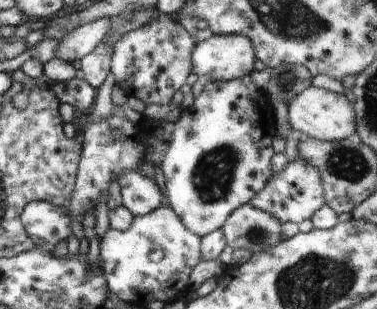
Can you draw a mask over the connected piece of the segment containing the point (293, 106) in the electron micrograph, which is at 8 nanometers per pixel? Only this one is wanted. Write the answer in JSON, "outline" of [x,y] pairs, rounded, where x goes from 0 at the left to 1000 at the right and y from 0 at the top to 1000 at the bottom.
{"outline":[[[812,282],[764,333],[764,379],[772,411],[801,430],[804,443],[844,453],[894,456],[942,437],[944,392],[939,346],[915,304],[883,298],[851,282]]]}

